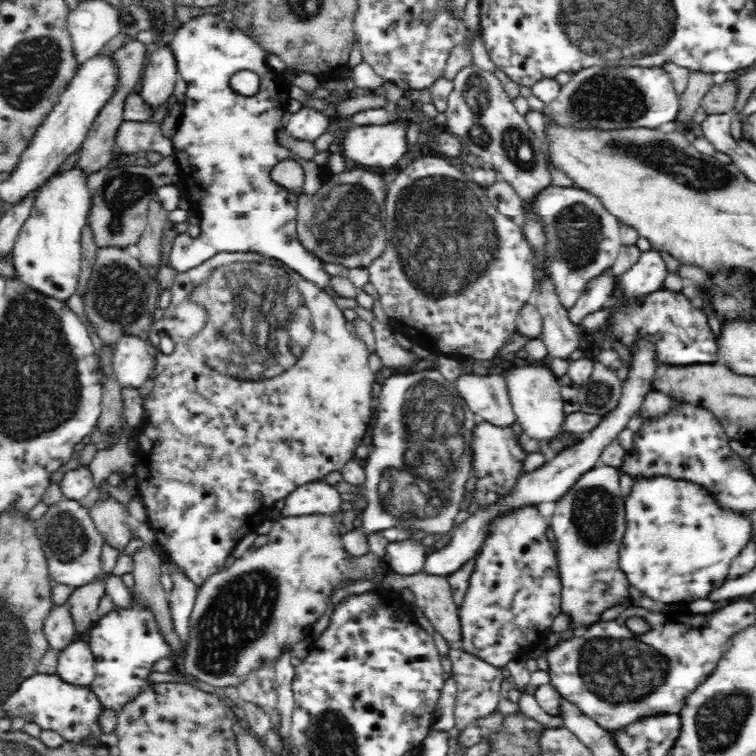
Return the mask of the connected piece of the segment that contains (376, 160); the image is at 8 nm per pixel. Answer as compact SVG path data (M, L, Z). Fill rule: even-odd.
M404 117L389 124L349 128L342 136L342 154L362 166L394 166L408 150L410 122Z

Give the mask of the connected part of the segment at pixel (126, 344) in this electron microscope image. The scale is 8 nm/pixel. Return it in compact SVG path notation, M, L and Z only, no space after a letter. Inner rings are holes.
M123 336L113 349L113 373L118 382L128 388L142 386L152 378L155 368L153 350L137 336Z

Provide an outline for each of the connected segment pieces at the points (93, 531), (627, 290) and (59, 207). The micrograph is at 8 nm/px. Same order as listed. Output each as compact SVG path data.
M62 498L50 504L42 518L38 519L36 532L46 555L51 579L77 588L92 583L102 573L100 554L105 538L96 528L89 509L77 500Z
M657 250L642 252L638 264L619 275L621 292L626 297L637 297L662 289L668 268Z
M72 168L56 176L52 184L40 187L31 215L22 225L11 252L14 279L64 302L76 293L82 270L81 236L90 210L90 188L86 182L88 178L82 169Z

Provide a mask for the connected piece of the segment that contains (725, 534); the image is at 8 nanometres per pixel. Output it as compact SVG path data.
M638 477L633 482L631 495L624 498L626 530L619 550L619 565L627 580L644 596L664 604L708 598L706 594L709 595L726 582L731 563L750 540L750 517L738 515L730 509L722 510L706 489L688 481L678 482L668 477Z

